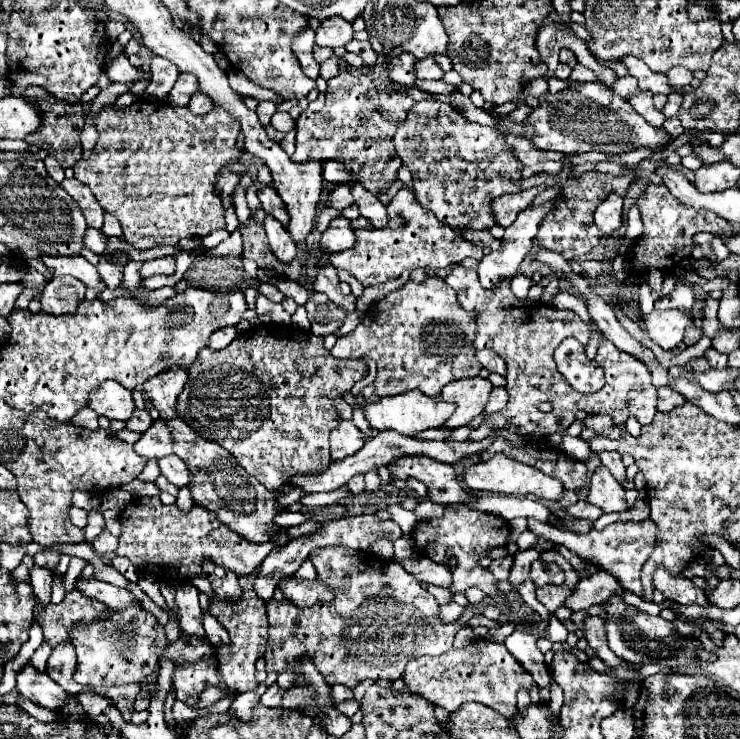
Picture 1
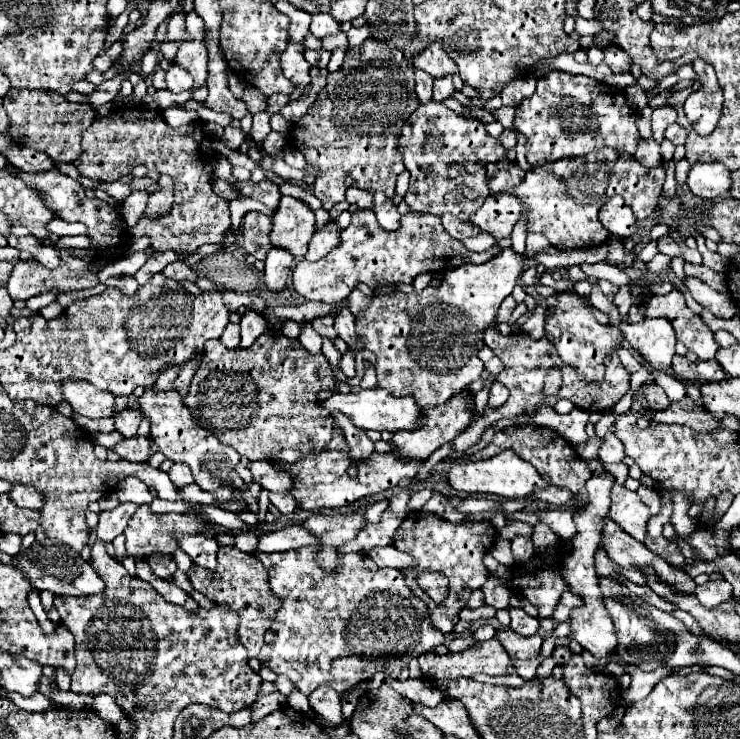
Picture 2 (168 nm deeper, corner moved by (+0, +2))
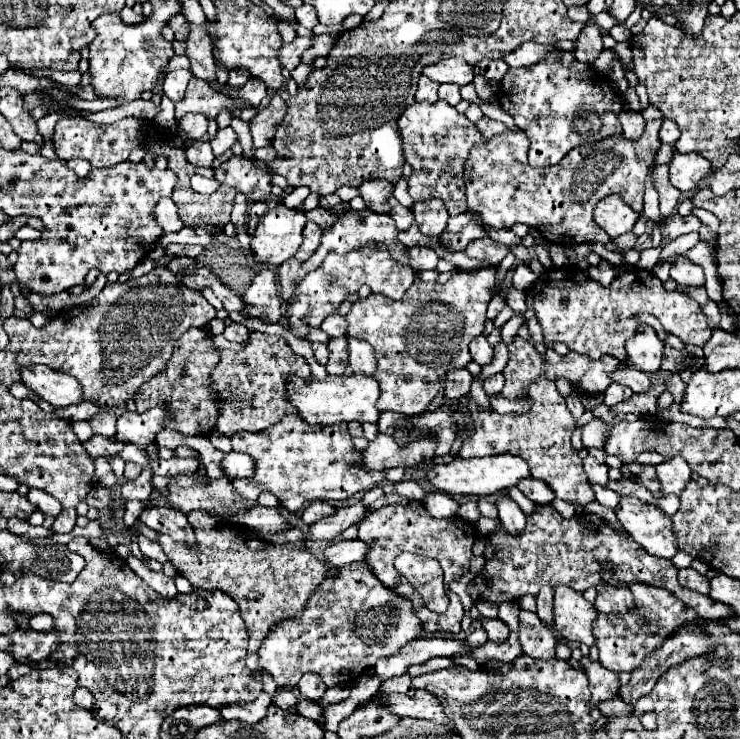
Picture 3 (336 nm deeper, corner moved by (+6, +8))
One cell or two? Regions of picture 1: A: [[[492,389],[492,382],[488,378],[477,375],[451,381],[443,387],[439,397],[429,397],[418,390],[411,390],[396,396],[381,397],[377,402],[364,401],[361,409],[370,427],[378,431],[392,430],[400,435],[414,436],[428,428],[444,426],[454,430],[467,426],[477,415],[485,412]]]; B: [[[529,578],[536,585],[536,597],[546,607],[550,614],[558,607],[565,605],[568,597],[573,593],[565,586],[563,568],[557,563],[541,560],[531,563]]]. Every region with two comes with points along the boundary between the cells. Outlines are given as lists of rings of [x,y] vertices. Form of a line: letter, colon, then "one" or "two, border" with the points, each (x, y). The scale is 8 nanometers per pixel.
A: two, border (439, 397), (451, 400), (455, 404), (455, 408), (443, 423), (444, 425)
B: two, border (564, 585), (548, 584), (537, 588)

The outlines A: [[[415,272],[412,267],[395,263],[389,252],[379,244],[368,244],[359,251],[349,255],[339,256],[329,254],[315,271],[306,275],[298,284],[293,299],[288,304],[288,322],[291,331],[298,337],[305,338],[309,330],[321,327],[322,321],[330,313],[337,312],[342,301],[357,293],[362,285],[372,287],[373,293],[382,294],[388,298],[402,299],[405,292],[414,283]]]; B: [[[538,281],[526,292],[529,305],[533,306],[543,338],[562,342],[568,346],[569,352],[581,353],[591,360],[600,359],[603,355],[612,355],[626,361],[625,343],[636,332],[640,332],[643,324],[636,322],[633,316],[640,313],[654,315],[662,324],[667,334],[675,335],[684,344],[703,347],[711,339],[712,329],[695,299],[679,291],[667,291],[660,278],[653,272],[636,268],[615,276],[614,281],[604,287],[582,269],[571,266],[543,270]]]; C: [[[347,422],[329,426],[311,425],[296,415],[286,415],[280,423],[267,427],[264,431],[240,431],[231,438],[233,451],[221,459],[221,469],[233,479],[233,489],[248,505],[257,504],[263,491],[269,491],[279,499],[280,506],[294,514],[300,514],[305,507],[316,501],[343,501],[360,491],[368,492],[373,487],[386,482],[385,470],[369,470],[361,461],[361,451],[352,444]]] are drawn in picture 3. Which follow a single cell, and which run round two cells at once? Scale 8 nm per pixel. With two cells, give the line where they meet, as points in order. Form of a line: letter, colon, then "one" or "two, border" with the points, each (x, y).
A: one
B: one
C: two, border (233, 450), (248, 454), (253, 459), (254, 466), (252, 475), (233, 480)

